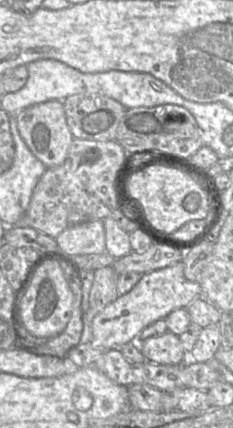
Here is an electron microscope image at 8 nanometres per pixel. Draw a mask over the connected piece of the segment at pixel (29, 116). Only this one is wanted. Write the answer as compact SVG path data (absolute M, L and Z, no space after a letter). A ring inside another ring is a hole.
M50 100L32 105L19 111L16 119L21 138L46 168L58 167L65 161L74 136L66 122L63 100Z

